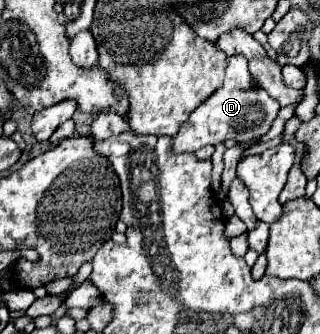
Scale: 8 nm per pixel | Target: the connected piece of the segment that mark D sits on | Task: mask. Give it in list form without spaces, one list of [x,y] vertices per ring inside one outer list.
[[[232,56],[226,66],[226,78],[222,86],[212,92],[208,100],[204,100],[190,118],[182,124],[180,132],[172,138],[172,152],[184,154],[184,152],[196,152],[198,148],[206,144],[218,144],[228,138],[246,144],[252,138],[264,136],[270,130],[270,124],[274,122],[280,106],[274,104],[274,100],[264,92],[262,88],[252,88],[250,84],[250,72],[248,72],[248,60],[244,56]]]

